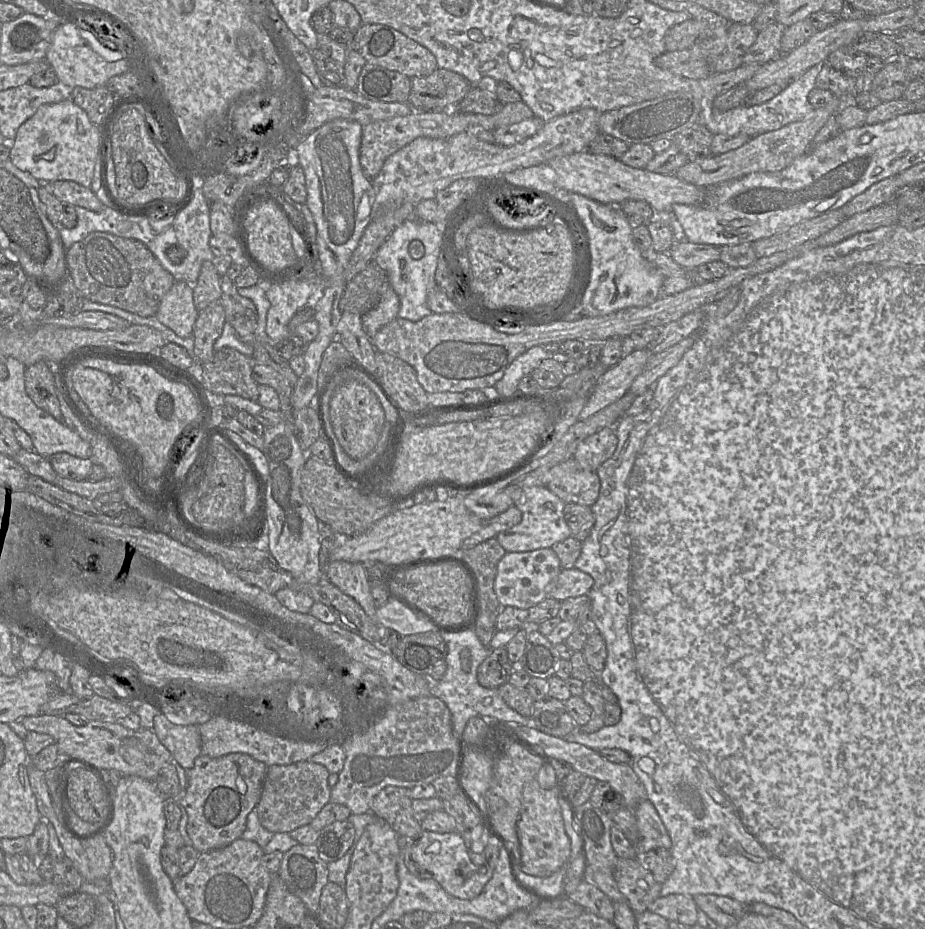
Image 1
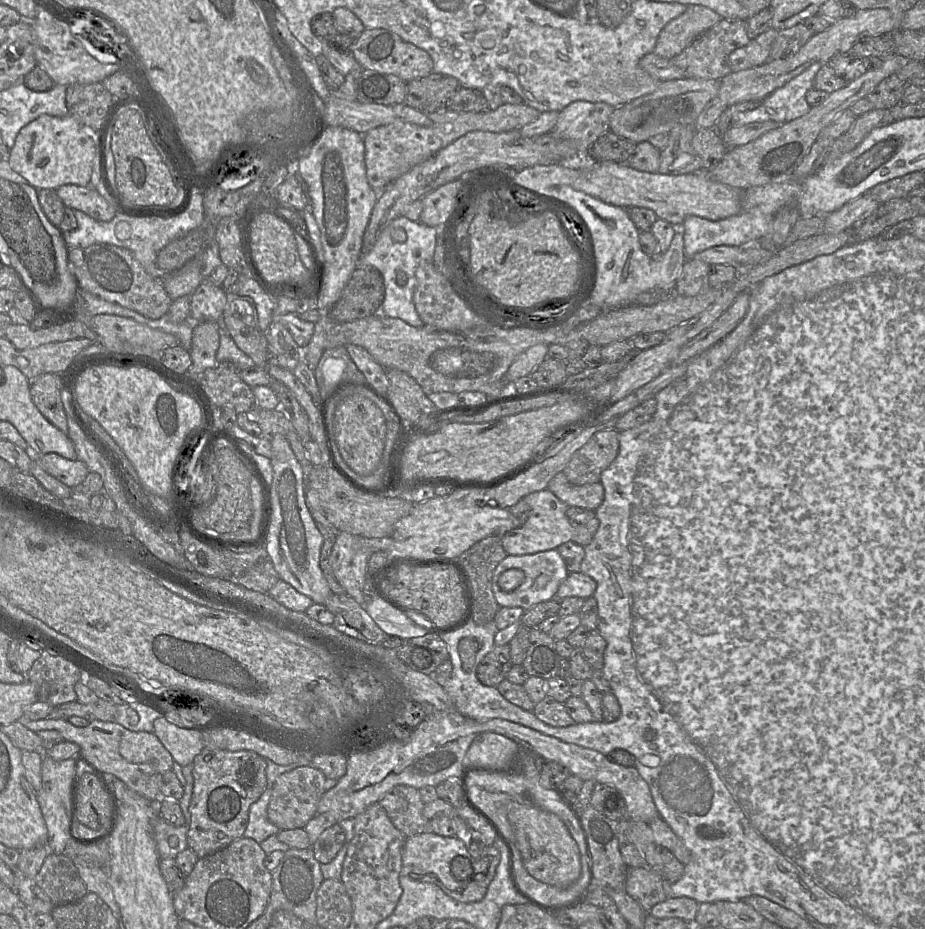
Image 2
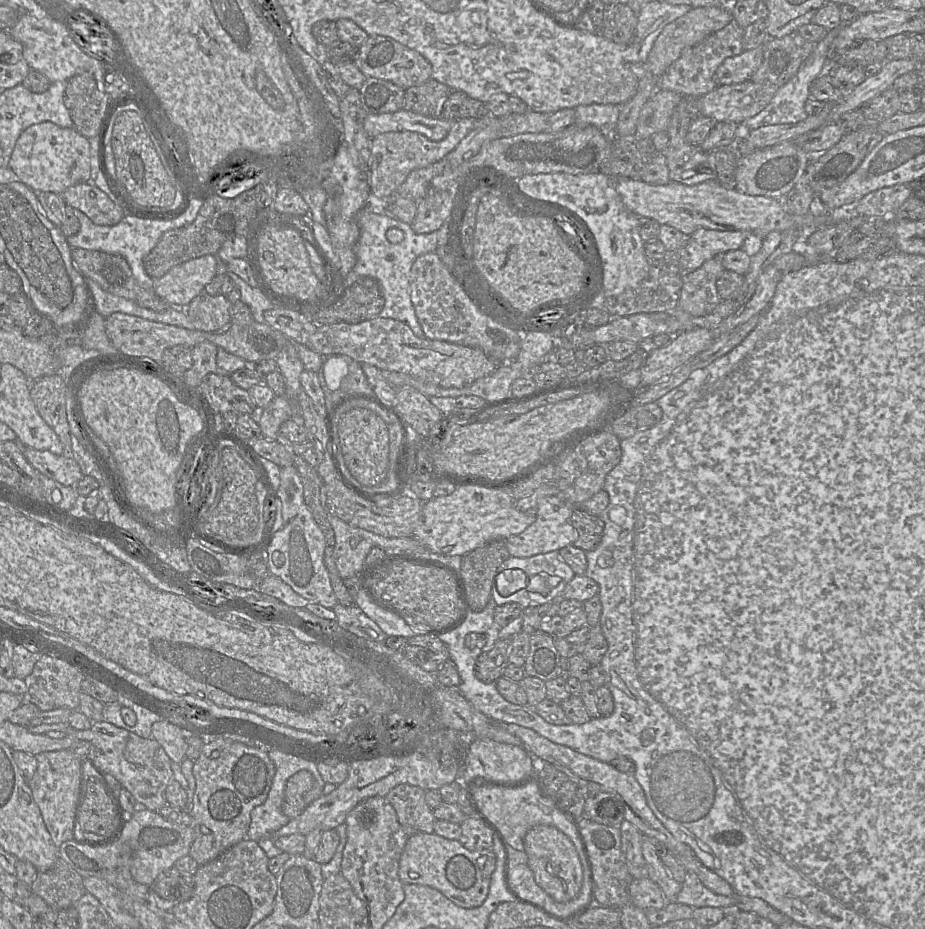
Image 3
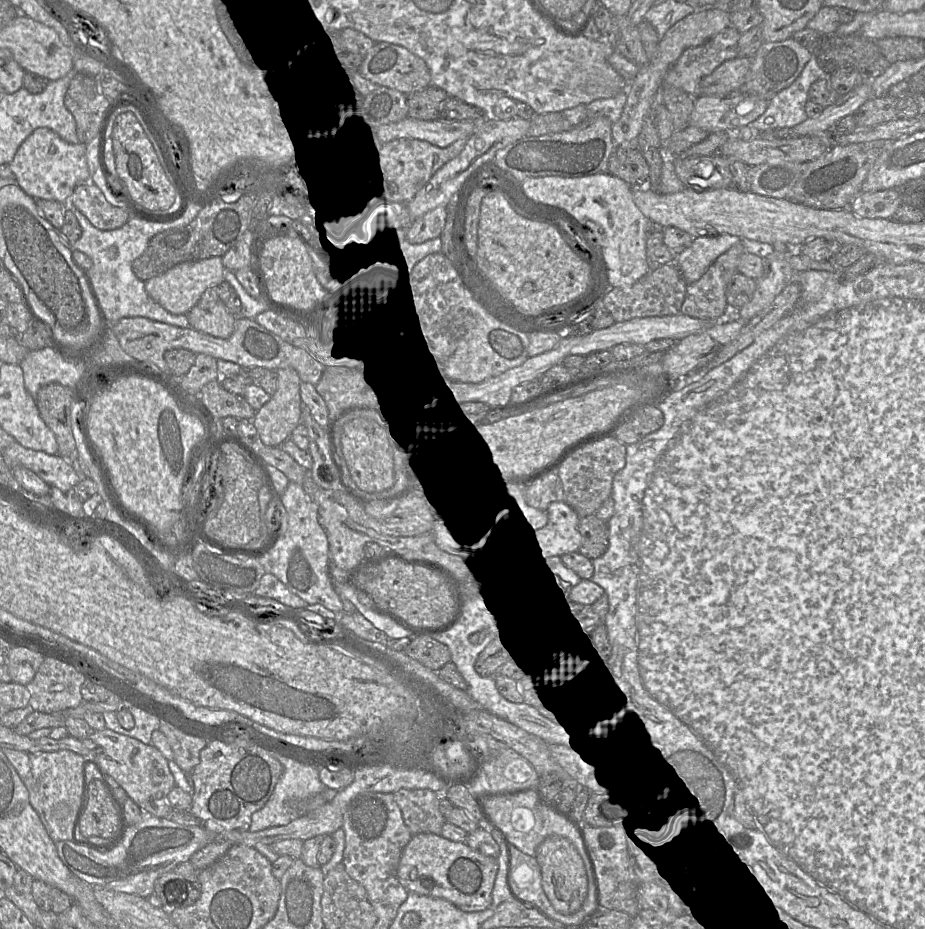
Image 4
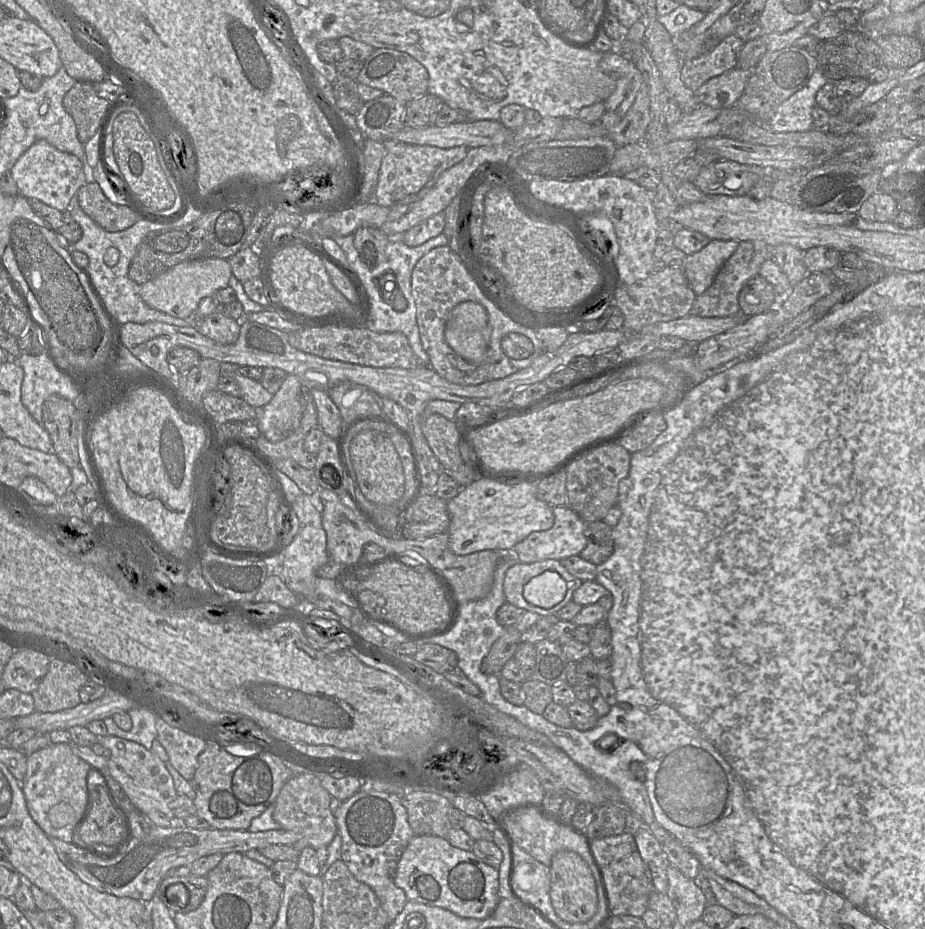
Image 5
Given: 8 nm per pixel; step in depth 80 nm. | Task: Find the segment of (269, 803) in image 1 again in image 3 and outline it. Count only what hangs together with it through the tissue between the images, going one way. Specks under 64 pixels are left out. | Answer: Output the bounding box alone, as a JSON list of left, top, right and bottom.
[282,770,314,819]

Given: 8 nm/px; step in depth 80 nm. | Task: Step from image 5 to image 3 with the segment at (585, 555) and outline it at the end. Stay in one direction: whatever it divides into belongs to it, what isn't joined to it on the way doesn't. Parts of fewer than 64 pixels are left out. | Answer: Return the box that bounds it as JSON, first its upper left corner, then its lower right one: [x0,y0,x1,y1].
[571,507,604,552]

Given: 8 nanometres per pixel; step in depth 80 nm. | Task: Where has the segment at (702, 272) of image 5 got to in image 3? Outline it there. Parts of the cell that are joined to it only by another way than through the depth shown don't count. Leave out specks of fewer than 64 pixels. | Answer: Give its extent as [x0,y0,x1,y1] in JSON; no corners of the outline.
[680,229,748,272]

